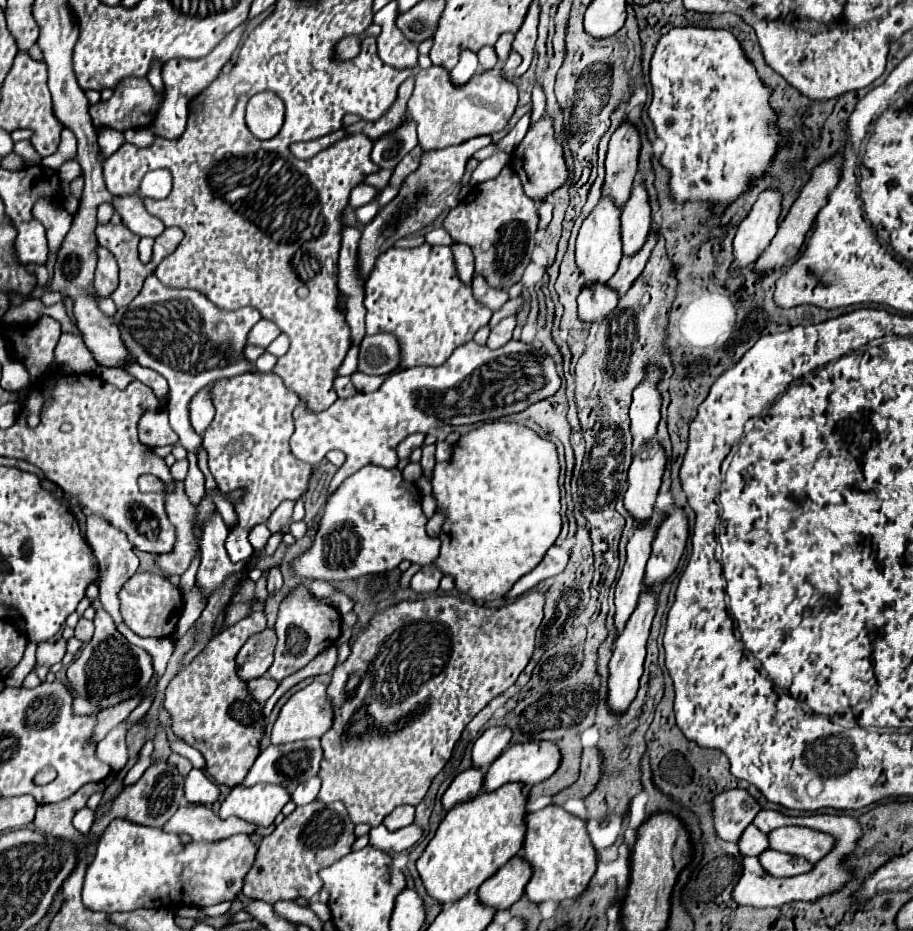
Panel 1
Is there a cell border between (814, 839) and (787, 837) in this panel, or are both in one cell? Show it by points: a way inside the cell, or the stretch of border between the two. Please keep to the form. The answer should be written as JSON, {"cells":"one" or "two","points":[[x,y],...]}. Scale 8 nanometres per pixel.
{"cells":"one","points":[[800,837]]}

